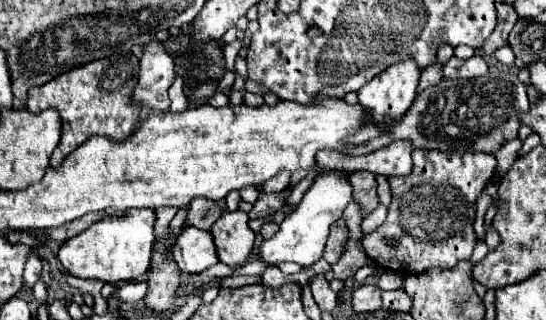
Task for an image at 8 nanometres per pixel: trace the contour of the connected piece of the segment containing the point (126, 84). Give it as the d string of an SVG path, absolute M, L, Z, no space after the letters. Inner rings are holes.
M116 53L106 59L80 65L46 85L30 89L28 109L38 113L46 107L56 107L62 117L62 139L58 151L62 157L70 155L92 135L106 135L114 141L124 141L140 123L140 105L132 105L132 89L138 81L138 57L134 53Z

